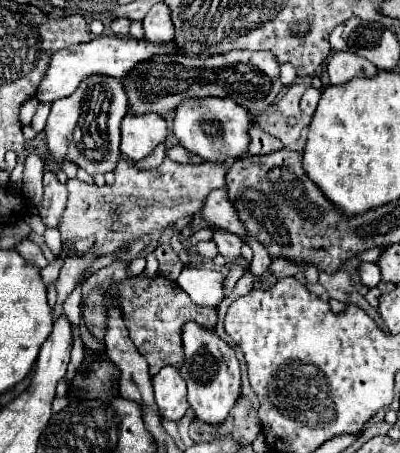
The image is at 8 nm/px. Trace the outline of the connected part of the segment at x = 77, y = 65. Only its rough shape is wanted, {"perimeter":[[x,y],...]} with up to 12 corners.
{"perimeter":[[94,37],[60,49],[38,101],[74,93],[90,75],[126,77],[154,55],[184,53],[176,41]]}

